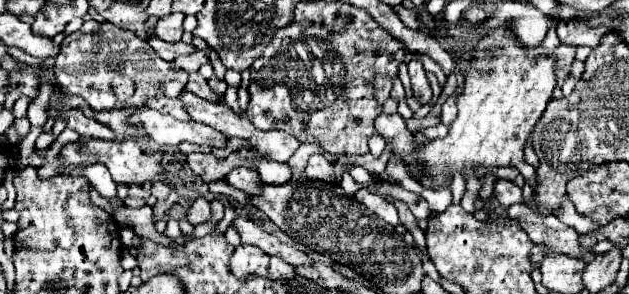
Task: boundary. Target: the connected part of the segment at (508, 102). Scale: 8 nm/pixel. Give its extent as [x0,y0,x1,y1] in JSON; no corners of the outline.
[417,27,557,199]

